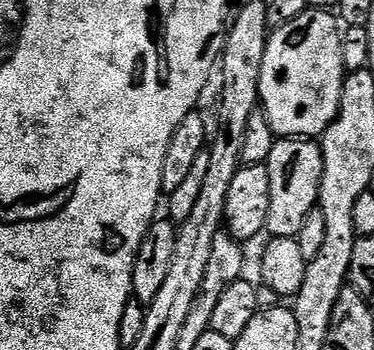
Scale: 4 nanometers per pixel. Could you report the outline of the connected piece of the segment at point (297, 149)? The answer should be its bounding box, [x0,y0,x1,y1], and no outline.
[265,137,325,238]

